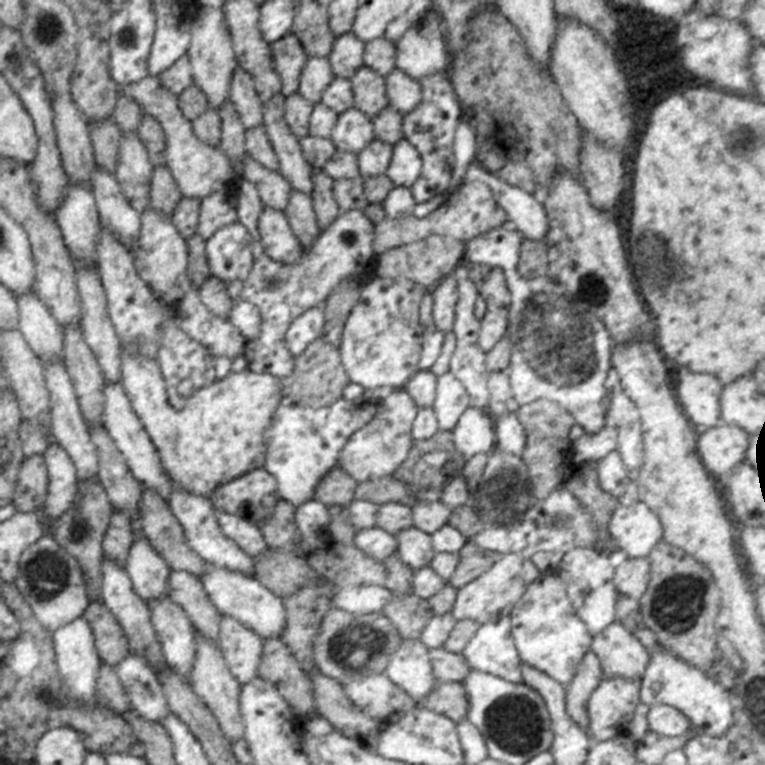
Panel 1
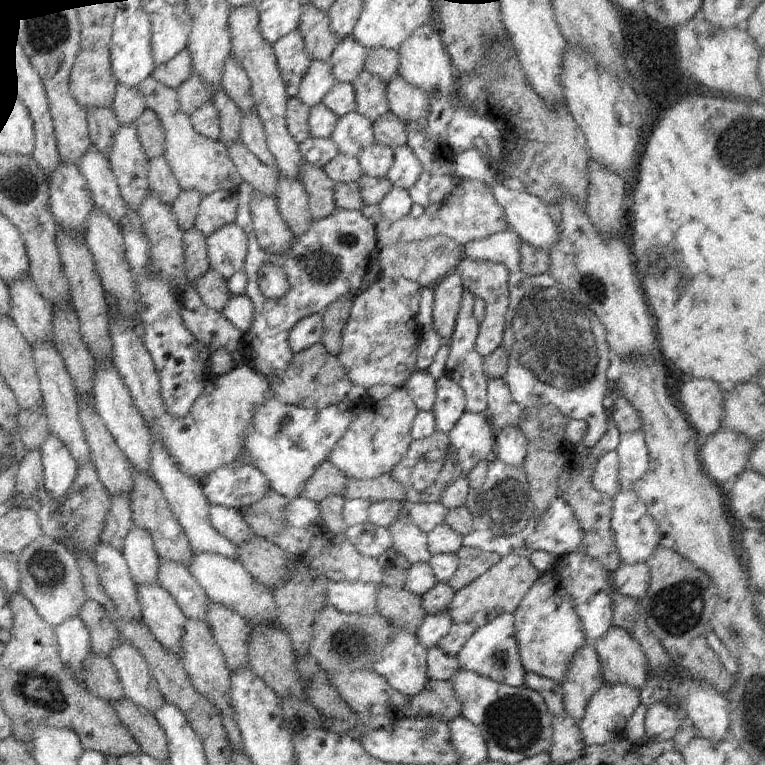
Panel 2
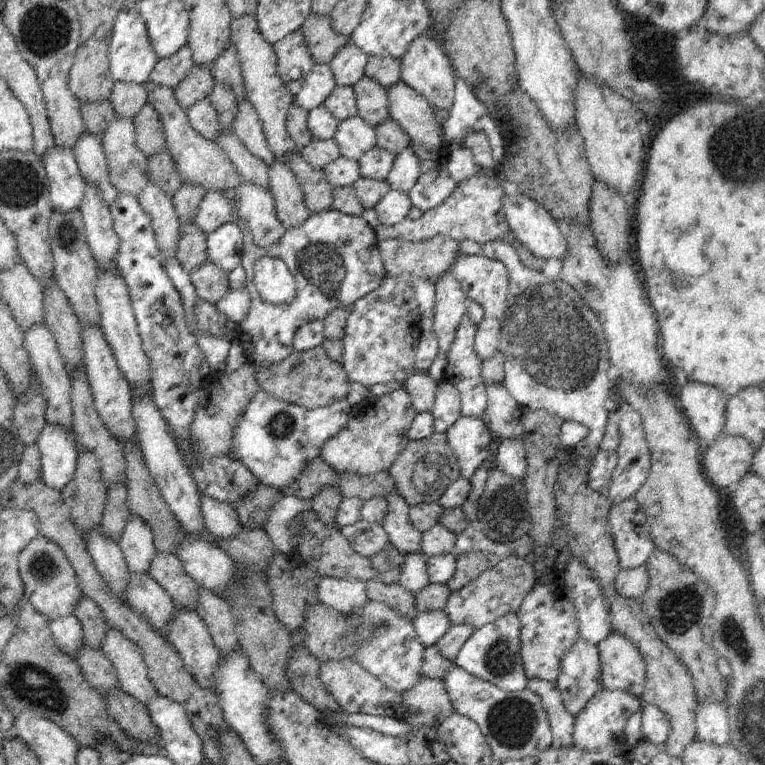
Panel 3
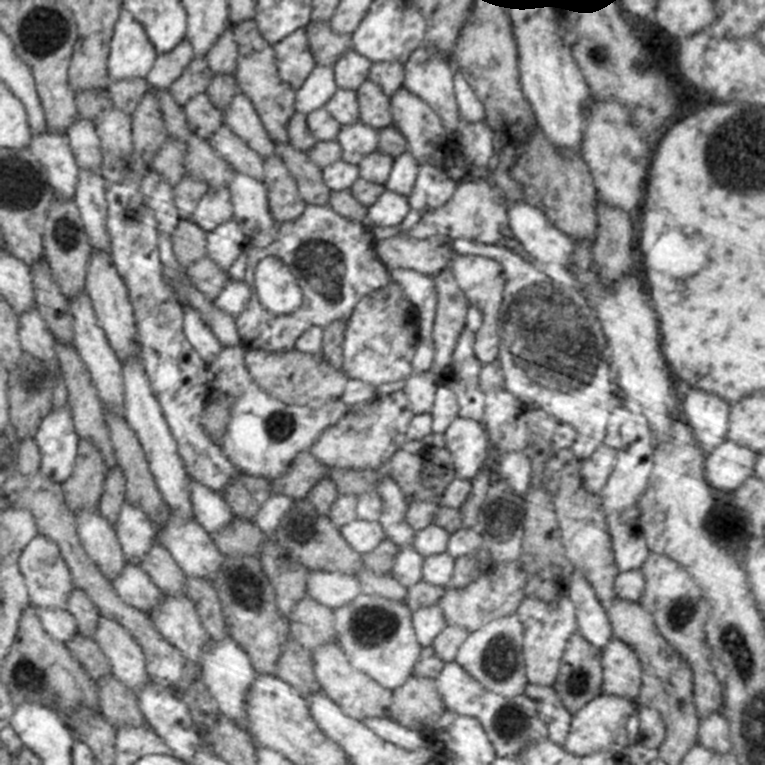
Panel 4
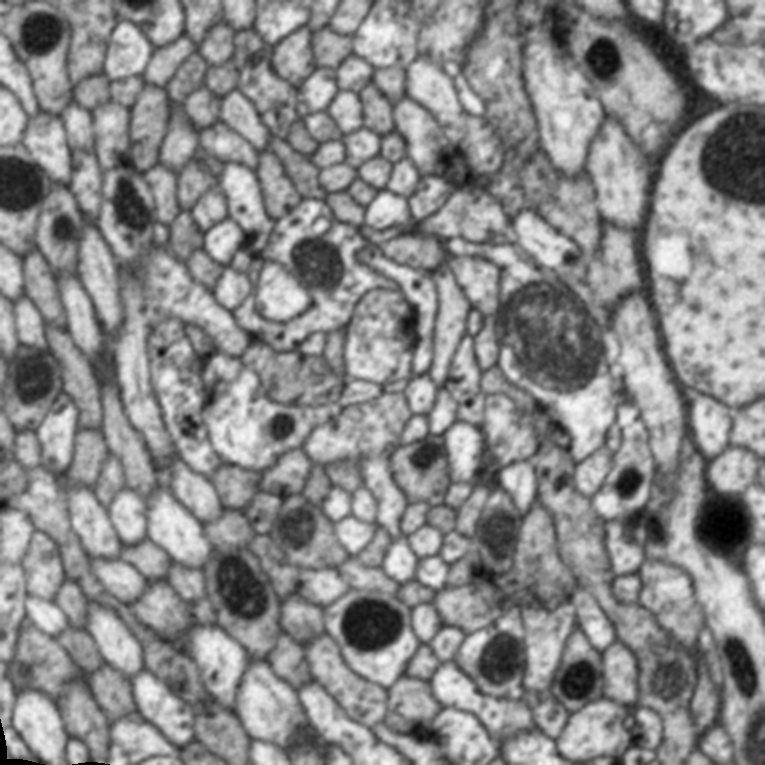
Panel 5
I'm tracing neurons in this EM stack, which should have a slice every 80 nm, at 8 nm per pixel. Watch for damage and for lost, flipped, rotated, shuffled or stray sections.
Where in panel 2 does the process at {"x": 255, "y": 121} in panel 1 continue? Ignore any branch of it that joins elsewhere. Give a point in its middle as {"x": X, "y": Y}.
{"x": 235, "y": 81}

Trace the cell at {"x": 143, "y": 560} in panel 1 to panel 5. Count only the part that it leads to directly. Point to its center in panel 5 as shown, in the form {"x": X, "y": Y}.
{"x": 128, "y": 513}

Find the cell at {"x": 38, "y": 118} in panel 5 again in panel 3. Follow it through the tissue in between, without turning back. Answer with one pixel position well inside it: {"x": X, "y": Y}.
{"x": 67, "y": 187}

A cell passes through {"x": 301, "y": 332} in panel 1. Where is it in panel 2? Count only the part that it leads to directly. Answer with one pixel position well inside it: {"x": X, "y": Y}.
{"x": 309, "y": 331}

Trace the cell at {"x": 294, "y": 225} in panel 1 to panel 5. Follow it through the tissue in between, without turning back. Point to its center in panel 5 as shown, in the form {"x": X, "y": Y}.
{"x": 280, "y": 196}

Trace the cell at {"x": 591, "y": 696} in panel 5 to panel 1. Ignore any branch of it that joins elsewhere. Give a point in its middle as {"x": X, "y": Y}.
{"x": 589, "y": 675}

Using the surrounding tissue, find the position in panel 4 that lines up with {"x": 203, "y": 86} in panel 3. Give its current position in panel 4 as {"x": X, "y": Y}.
{"x": 203, "y": 86}

